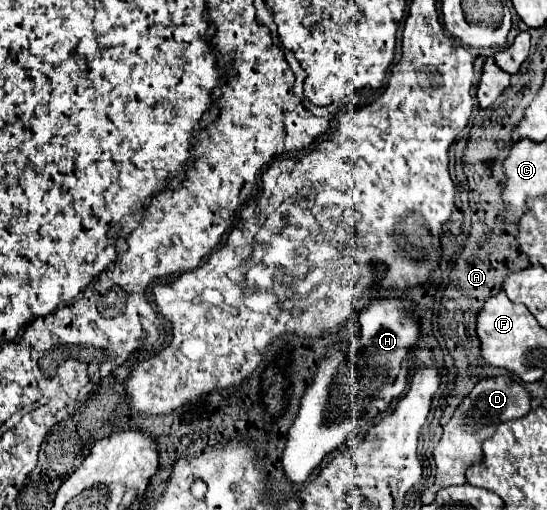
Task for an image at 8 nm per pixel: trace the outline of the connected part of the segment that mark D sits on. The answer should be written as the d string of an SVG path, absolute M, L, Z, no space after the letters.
M491 377L481 379L471 393L461 401L461 405L455 409L449 423L443 427L443 435L433 449L433 459L437 465L435 483L441 487L449 485L463 485L465 471L469 465L481 461L481 443L495 433L497 425L501 421L511 421L515 417L521 417L523 413L529 413L531 409L531 397L525 391L523 383L517 383L509 377Z

